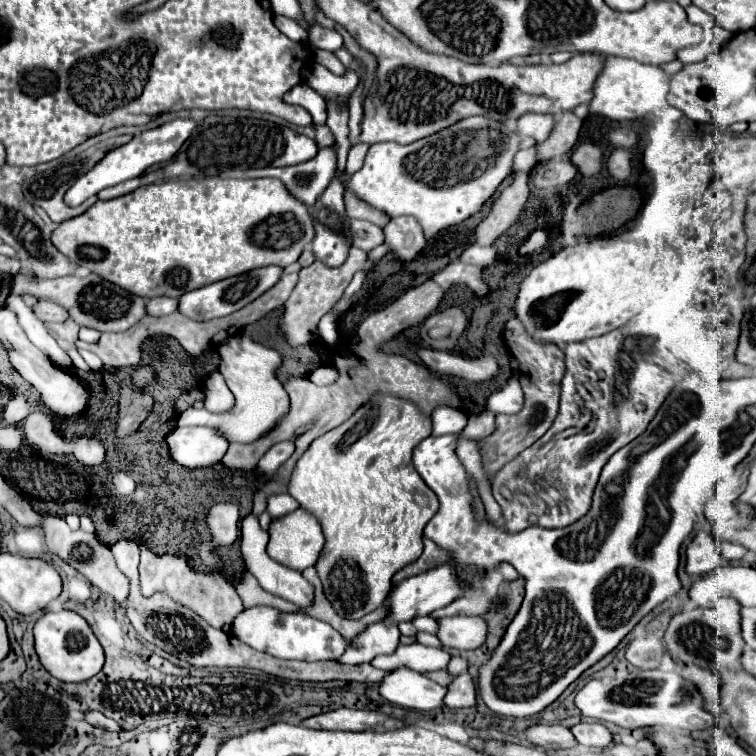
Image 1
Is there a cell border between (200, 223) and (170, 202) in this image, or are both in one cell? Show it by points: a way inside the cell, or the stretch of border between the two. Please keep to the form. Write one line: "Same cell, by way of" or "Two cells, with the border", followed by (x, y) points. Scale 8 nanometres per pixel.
Same cell, by way of (202, 220), (186, 220)

